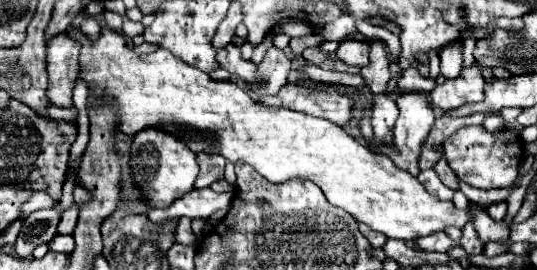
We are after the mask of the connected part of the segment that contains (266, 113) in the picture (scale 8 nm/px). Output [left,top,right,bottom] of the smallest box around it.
[69,27,509,243]

